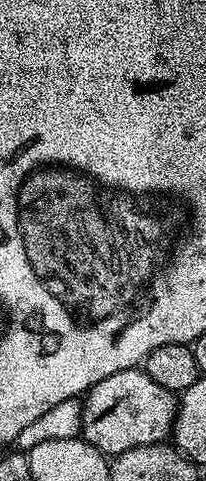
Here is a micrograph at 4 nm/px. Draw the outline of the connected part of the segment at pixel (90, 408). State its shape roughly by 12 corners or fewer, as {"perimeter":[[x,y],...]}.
{"perimeter":[[144,369],[84,396],[81,439],[107,457],[171,438],[179,396]]}

